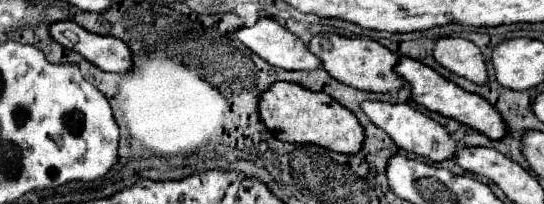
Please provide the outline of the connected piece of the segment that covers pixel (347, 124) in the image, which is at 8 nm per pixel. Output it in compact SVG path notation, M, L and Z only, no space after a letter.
M273 83L259 97L261 123L283 143L313 143L337 153L357 153L363 145L363 129L355 115L325 93L313 93L295 83Z

